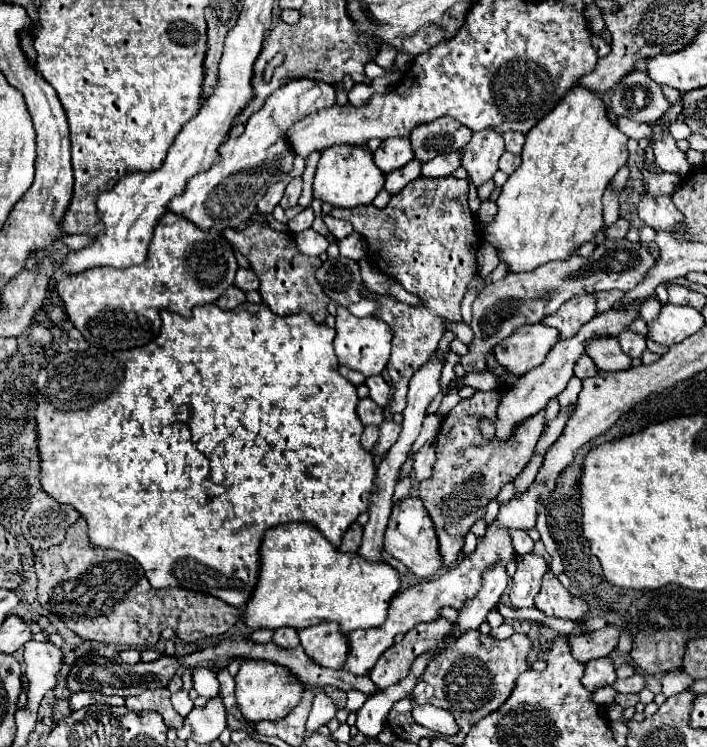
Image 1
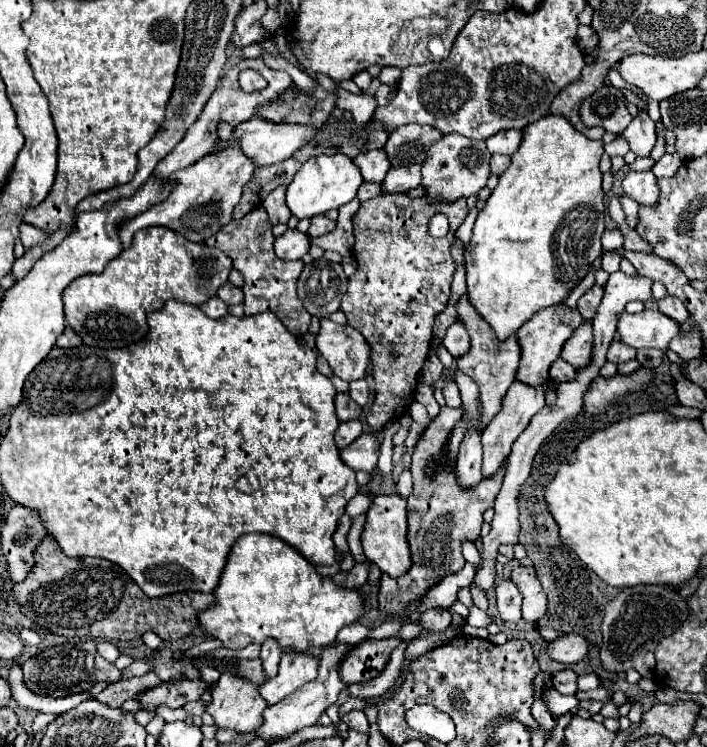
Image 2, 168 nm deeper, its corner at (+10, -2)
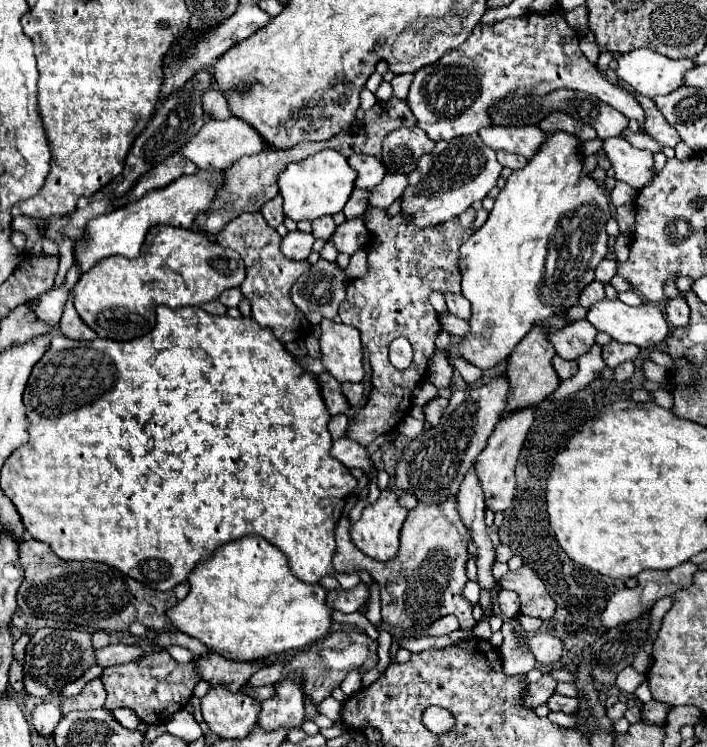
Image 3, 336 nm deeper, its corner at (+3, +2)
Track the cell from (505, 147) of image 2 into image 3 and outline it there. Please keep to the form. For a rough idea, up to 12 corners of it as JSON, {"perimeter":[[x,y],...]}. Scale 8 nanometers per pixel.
{"perimeter":[[536,125],[486,127],[480,139],[492,149],[532,159],[546,141]]}

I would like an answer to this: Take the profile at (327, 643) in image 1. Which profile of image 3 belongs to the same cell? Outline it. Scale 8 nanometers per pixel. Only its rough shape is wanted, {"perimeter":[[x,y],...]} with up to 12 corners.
{"perimeter":[[296,681],[274,685],[256,725],[302,727],[304,695]]}

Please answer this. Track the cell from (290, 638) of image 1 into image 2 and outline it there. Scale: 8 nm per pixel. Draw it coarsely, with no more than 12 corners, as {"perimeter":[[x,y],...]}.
{"perimeter":[[275,639],[261,645],[261,661],[267,677],[277,675],[281,647]]}

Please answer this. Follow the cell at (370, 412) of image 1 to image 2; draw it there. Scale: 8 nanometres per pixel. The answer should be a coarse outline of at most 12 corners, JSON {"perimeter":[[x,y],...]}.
{"perimeter":[[337,393],[339,421],[359,419],[363,409],[347,393]]}

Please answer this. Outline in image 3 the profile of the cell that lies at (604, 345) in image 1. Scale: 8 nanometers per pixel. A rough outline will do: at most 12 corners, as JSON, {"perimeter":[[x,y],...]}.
{"perimeter":[[586,319],[552,333],[562,359],[576,359],[594,345]]}

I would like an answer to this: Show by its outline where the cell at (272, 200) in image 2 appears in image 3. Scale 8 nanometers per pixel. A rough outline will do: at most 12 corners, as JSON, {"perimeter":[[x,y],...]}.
{"perimeter":[[276,195],[260,209],[266,223],[276,227],[284,221],[282,197]]}

